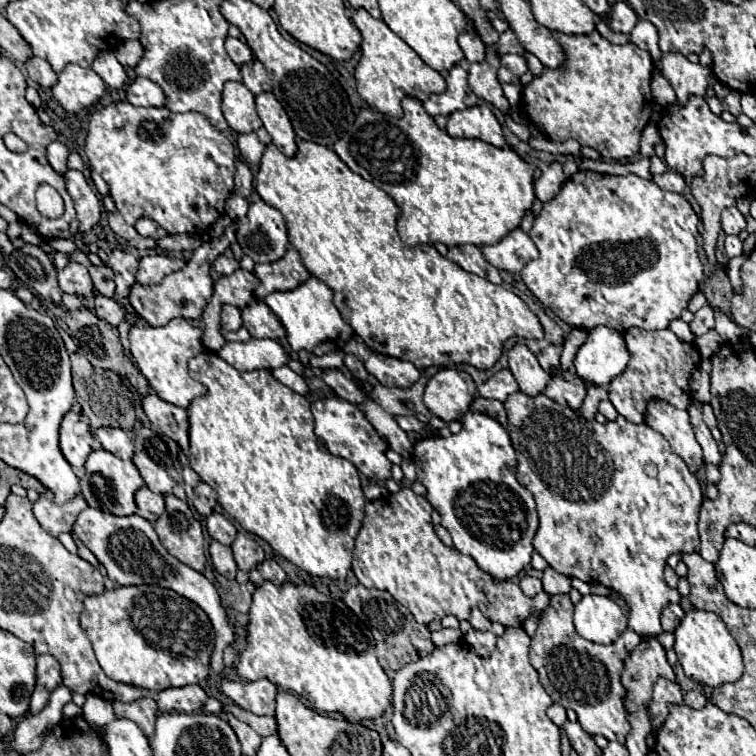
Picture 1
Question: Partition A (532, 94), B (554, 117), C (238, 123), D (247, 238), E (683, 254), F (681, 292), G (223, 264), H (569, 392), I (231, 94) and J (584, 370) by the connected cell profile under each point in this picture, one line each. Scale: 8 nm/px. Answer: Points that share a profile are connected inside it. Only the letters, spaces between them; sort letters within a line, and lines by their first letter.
A B
C I
D
E F
G
H
J

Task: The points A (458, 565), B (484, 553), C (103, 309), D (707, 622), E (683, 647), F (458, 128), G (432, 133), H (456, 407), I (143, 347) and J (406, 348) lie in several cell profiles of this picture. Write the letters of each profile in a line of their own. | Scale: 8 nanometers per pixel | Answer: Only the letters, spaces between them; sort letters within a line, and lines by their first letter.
A
B
C
D E
F
G
H
I
J

